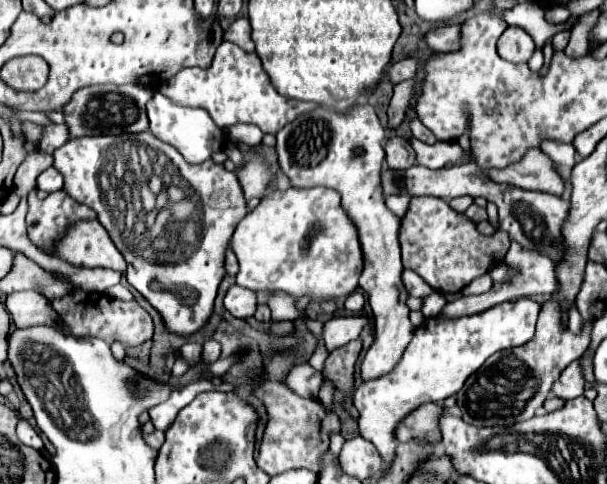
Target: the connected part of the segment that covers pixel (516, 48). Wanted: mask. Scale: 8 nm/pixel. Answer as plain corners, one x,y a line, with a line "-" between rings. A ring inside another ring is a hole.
507,27
497,41
497,53
511,63
525,63
535,51
535,43
521,27

